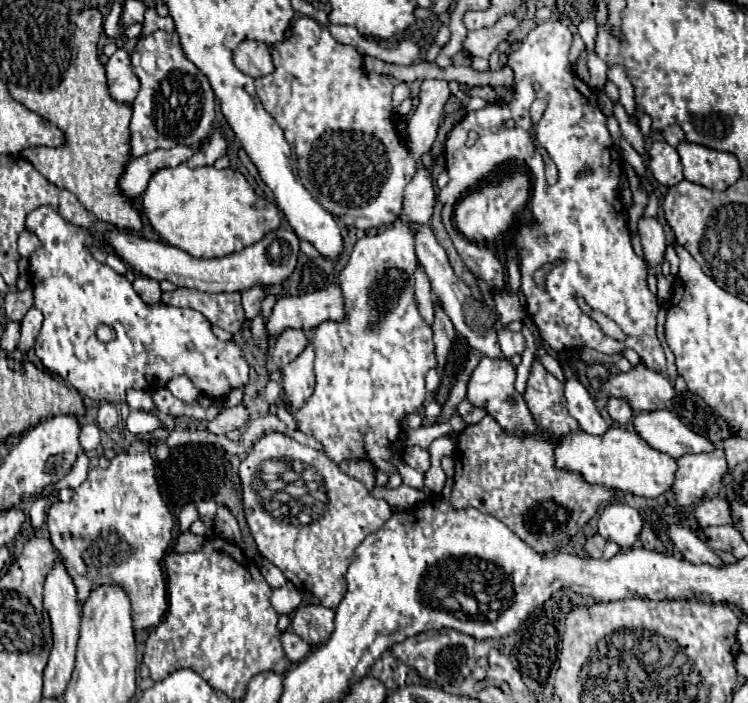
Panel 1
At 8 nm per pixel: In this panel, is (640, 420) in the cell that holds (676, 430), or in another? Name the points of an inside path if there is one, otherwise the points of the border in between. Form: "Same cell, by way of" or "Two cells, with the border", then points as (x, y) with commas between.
Same cell, by way of (676, 436)

